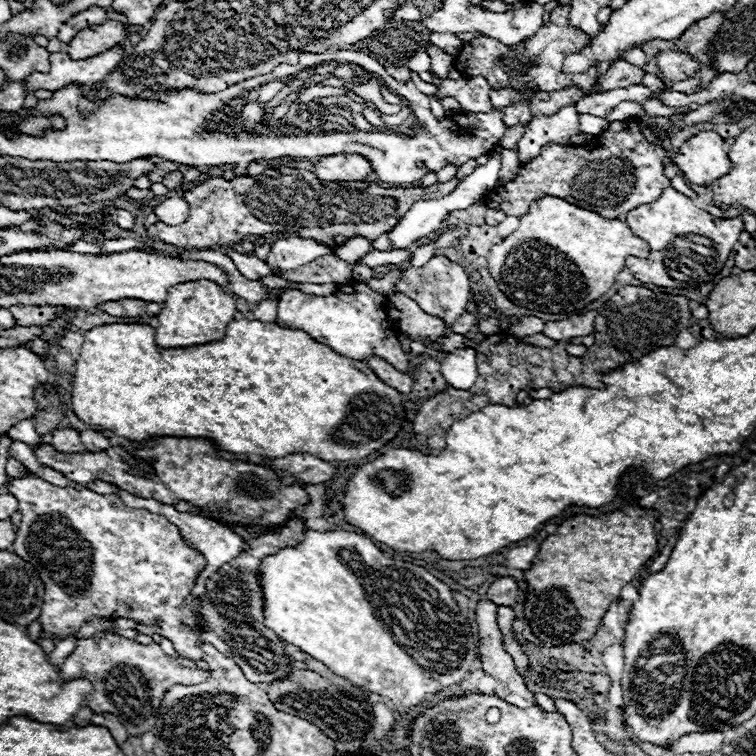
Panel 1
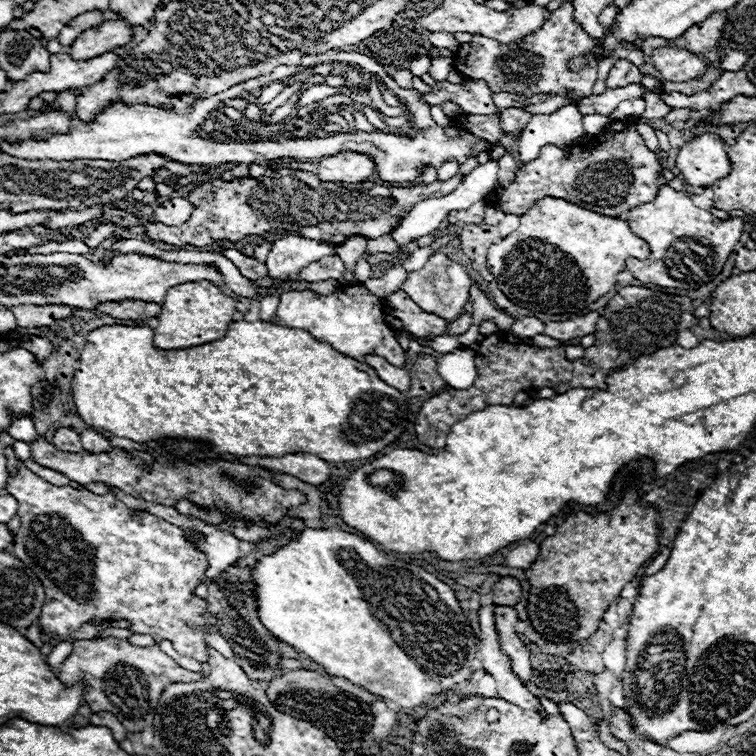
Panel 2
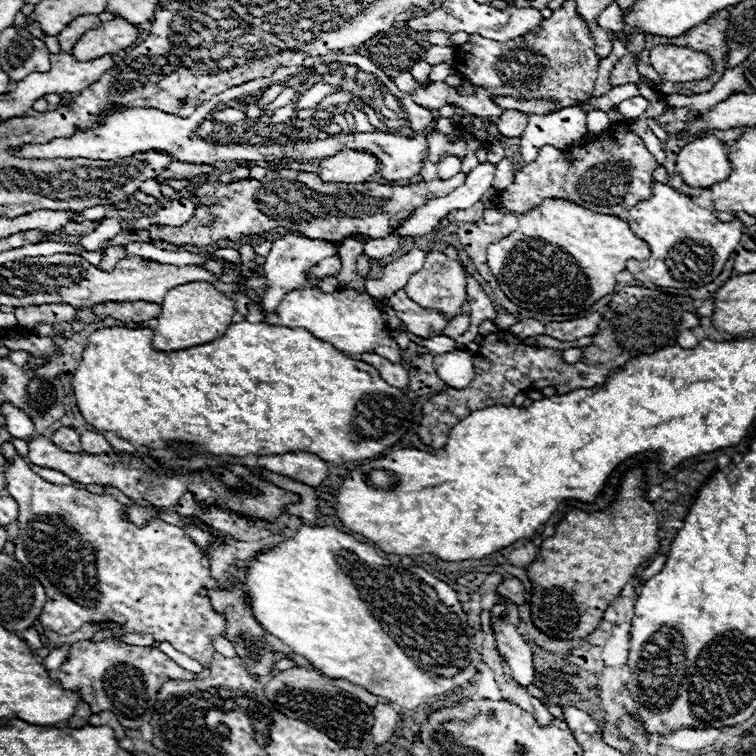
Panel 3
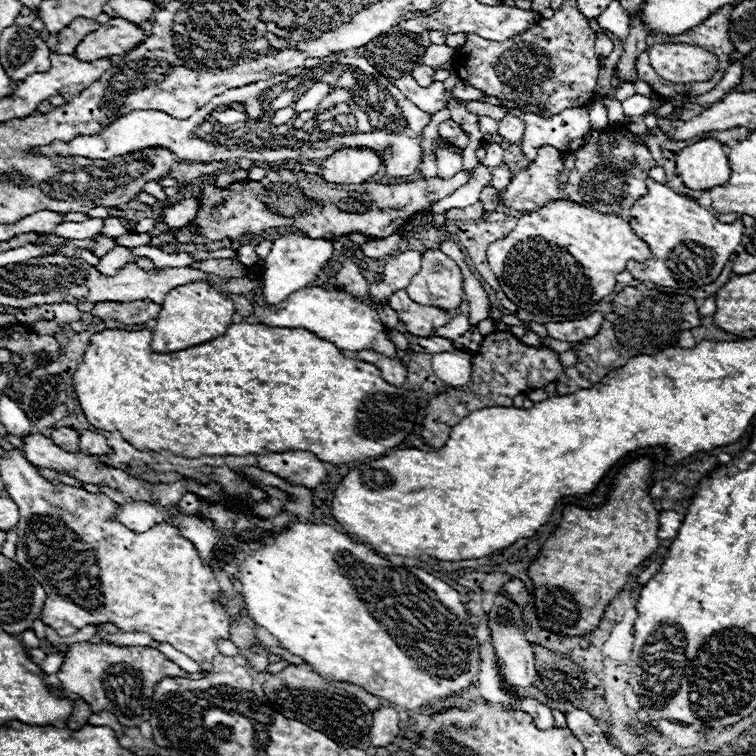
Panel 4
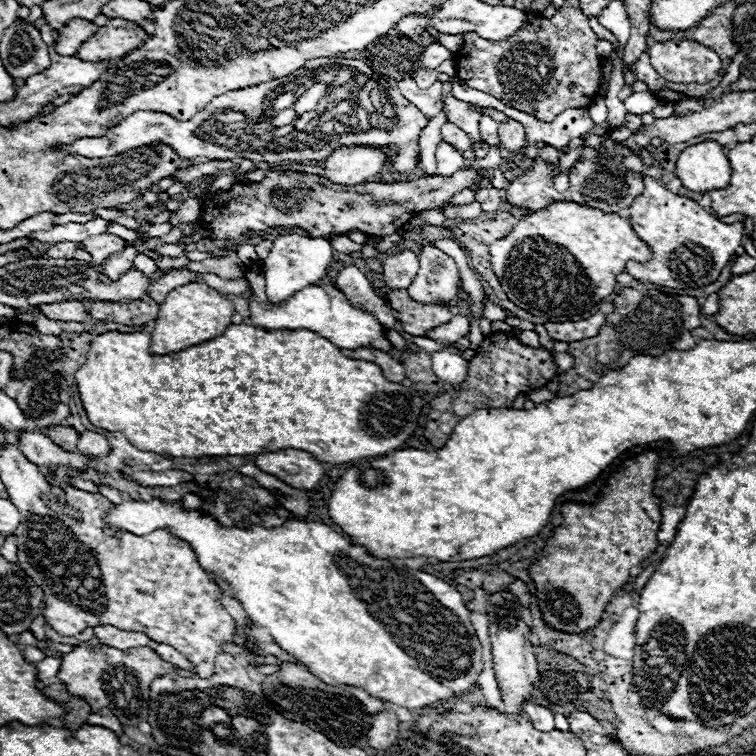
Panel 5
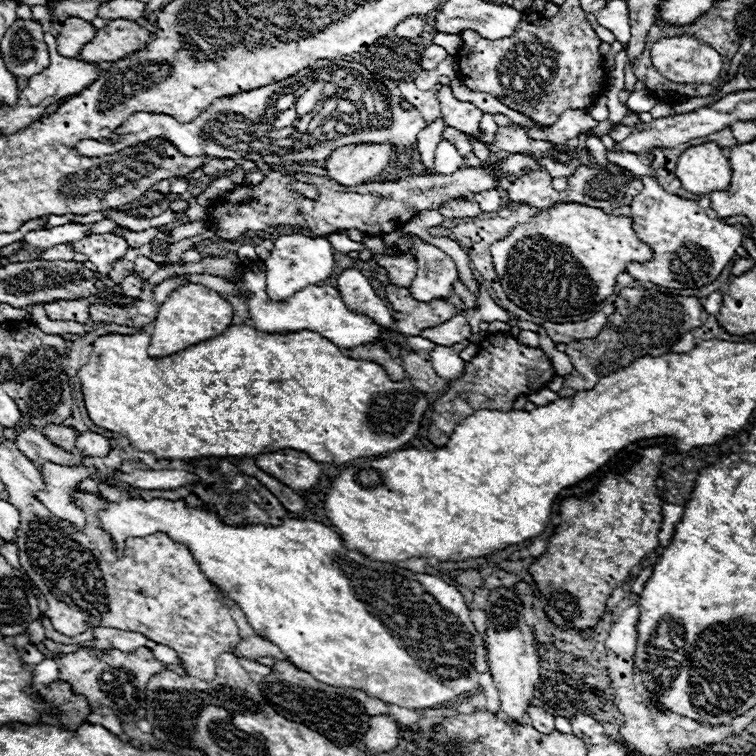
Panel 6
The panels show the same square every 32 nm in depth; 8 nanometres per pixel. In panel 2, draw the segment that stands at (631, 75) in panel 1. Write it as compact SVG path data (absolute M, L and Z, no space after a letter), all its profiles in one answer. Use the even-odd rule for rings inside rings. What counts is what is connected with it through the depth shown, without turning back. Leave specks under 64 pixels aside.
M618 60L612 70L608 72L606 78L606 88L620 88L620 86L628 86L628 84L640 84L642 80L642 72L638 66L634 66L628 60Z

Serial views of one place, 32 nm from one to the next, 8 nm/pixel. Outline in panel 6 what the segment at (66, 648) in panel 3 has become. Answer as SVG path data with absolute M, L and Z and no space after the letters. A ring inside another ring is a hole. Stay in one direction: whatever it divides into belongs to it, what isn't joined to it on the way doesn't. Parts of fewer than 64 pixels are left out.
M46 658L34 666L34 686L48 686L58 678L58 662Z

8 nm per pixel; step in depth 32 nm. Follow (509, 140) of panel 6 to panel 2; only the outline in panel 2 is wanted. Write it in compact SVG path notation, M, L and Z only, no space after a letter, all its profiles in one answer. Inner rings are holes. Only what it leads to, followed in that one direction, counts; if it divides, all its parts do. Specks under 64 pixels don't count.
M504 108L500 114L500 122L504 132L516 132L522 130L530 122L530 112L524 108Z

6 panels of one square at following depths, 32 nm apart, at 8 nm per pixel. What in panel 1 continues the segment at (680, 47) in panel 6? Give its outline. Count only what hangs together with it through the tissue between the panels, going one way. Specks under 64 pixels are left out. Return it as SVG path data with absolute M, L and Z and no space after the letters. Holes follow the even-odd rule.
M662 52L656 56L656 64L670 80L684 80L684 76L692 76L692 72L698 70L698 62L682 52Z

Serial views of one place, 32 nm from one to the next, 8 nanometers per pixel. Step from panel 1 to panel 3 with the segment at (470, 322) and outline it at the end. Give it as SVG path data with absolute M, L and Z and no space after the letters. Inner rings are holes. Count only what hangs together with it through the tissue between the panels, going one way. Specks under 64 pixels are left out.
M460 314L456 316L456 320L448 322L448 328L444 328L444 334L450 338L458 338L460 334L464 334L470 326L470 316L468 314Z

